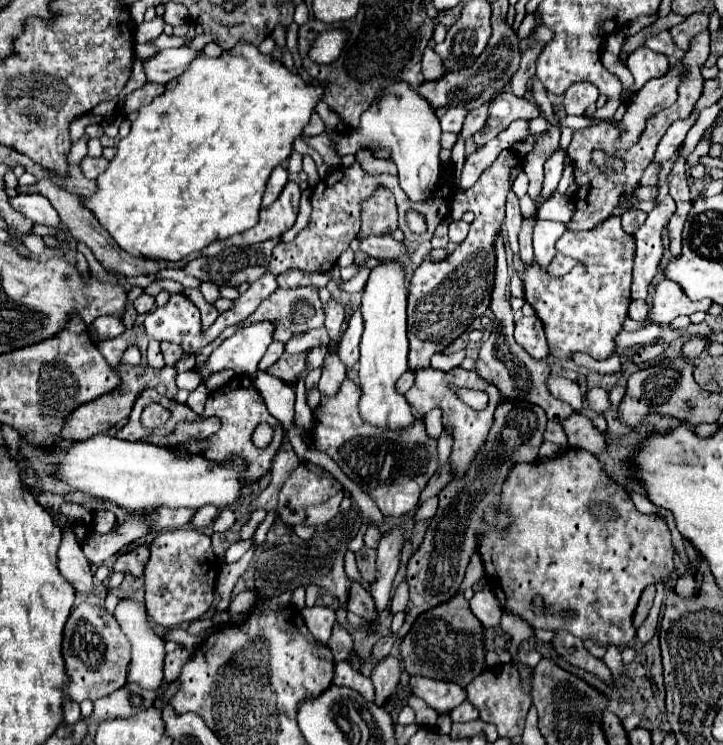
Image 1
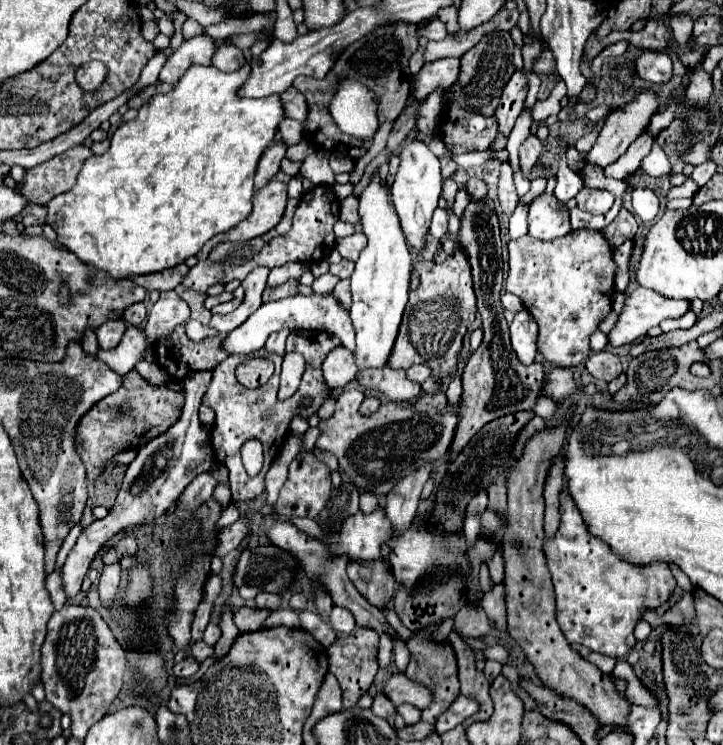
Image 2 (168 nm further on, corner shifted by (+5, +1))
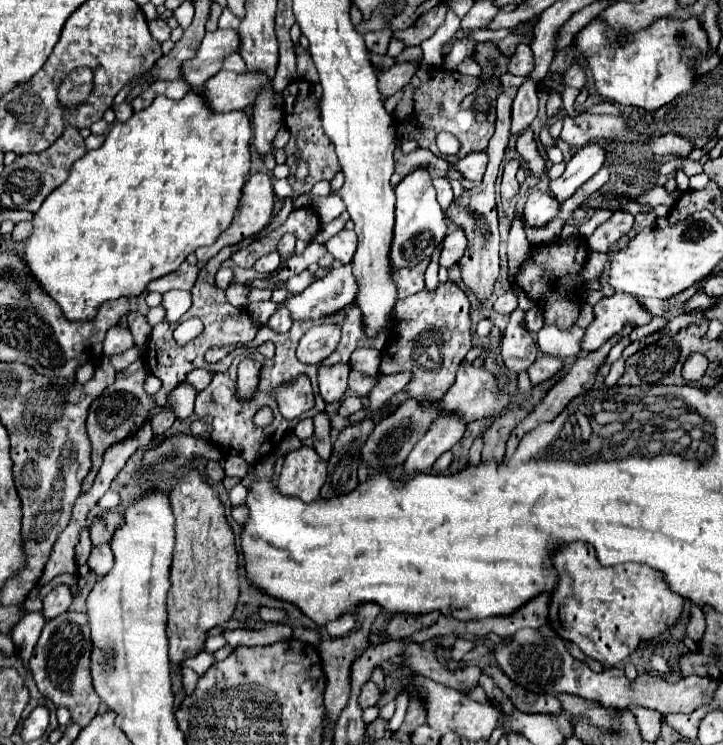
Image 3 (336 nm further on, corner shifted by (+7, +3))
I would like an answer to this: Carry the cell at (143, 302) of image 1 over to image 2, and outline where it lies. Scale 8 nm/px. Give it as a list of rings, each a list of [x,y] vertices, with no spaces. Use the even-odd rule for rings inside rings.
[[[136,302],[134,306],[128,306],[124,310],[124,316],[122,318],[124,318],[124,322],[128,322],[132,326],[142,324],[144,318],[146,318],[146,306],[144,306],[144,302]]]

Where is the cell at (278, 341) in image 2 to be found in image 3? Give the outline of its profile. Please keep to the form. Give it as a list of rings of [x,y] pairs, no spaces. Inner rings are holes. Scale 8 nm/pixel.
[[[278,308],[278,310],[270,316],[268,326],[270,326],[272,330],[284,334],[284,332],[292,326],[292,316],[288,316],[288,310],[286,310],[286,308]]]

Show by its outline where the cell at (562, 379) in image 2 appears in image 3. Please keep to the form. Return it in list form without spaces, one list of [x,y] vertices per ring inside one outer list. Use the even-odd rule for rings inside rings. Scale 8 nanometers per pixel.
[[[538,356],[536,362],[528,368],[530,382],[532,384],[540,384],[540,382],[552,378],[560,368],[562,368],[562,360],[560,358],[554,358],[554,356]]]

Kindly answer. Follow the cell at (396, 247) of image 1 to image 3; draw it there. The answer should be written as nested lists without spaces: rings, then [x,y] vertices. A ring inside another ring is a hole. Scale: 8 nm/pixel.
[[[342,230],[326,242],[328,252],[342,264],[348,264],[356,252],[356,234],[354,230]]]

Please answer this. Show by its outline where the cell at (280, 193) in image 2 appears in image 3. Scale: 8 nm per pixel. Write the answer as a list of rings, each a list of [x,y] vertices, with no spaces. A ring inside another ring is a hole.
[[[262,172],[252,174],[242,188],[240,208],[238,208],[232,224],[224,230],[224,234],[218,236],[218,240],[212,246],[204,246],[204,248],[196,250],[198,262],[208,262],[224,246],[238,244],[240,240],[260,232],[272,218],[272,204],[274,204],[272,178]]]

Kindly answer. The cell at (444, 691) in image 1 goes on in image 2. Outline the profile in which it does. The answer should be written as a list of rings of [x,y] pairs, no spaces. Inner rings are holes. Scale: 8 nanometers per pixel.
[[[394,674],[386,686],[382,688],[382,692],[396,704],[414,704],[416,708],[424,710],[426,706],[430,706],[430,690],[426,690],[424,686],[418,686],[418,682],[410,682],[410,678],[406,678],[406,674]]]

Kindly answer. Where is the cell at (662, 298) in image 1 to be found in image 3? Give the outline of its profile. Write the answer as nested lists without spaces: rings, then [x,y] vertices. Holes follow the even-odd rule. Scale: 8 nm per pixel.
[[[616,292],[614,296],[602,298],[594,306],[594,320],[586,328],[580,348],[586,352],[598,350],[608,338],[618,334],[626,322],[632,322],[634,326],[642,326],[650,320],[652,314],[648,314],[632,294]]]

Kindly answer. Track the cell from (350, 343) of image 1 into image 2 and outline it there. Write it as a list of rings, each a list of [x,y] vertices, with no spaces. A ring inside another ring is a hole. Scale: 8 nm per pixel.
[[[336,346],[324,360],[322,364],[324,370],[324,380],[332,390],[340,390],[344,388],[350,380],[356,378],[358,368],[354,364],[354,358],[350,354],[350,350],[346,350],[346,346]],[[350,362],[350,366],[348,366]]]

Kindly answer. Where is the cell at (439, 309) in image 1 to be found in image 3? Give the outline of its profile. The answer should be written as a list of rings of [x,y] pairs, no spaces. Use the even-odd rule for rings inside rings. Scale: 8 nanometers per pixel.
[[[452,282],[440,284],[436,292],[428,292],[426,288],[414,296],[408,296],[404,300],[398,300],[394,306],[394,314],[396,314],[396,324],[394,324],[394,342],[390,342],[384,350],[382,350],[382,374],[398,374],[398,372],[410,372],[412,380],[408,382],[408,386],[400,392],[394,394],[388,400],[388,406],[384,406],[384,414],[380,418],[372,418],[374,424],[378,424],[384,416],[392,414],[404,400],[414,398],[414,400],[440,400],[440,396],[444,396],[444,392],[448,392],[448,388],[454,384],[456,378],[456,370],[458,364],[464,360],[464,356],[468,354],[468,350],[472,348],[472,336],[470,336],[470,302],[466,298],[466,294]]]

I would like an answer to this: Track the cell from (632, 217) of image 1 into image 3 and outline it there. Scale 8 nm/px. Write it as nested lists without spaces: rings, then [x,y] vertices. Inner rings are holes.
[[[614,212],[610,220],[606,220],[604,224],[600,224],[594,234],[588,238],[588,244],[592,246],[592,250],[598,252],[608,252],[608,248],[612,244],[616,244],[624,234],[628,234],[628,230],[634,224],[634,216],[628,212]]]

